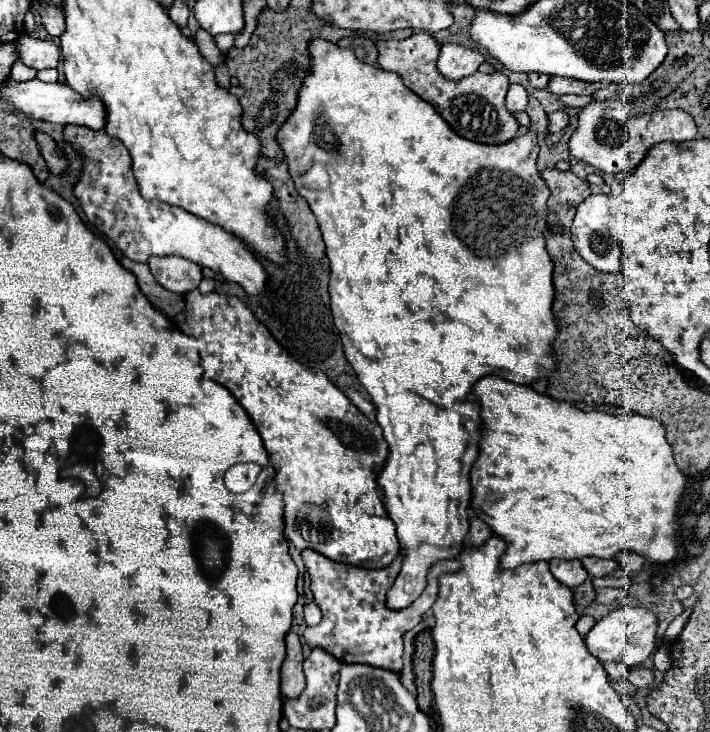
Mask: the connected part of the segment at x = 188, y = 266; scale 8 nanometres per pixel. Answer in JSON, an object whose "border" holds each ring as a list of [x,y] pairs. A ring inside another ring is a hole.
{"border":[[[151,256],[147,264],[155,280],[175,294],[187,294],[203,280],[201,266],[185,260],[183,256]]]}

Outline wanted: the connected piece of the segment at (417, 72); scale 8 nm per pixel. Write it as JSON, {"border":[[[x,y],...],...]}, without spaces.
{"border":[[[417,32],[405,40],[377,40],[379,56],[377,64],[383,70],[401,76],[403,84],[421,96],[425,102],[437,108],[437,112],[449,122],[449,126],[463,138],[481,144],[503,144],[515,138],[519,124],[515,116],[505,108],[505,94],[509,90],[509,80],[503,72],[483,74],[475,72],[463,80],[447,80],[437,70],[437,56],[441,44],[427,32]]]}

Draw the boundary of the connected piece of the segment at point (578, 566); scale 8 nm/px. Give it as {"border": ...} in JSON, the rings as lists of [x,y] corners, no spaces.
{"border":[[[551,560],[549,570],[561,584],[569,588],[583,584],[587,578],[587,572],[579,560]]]}

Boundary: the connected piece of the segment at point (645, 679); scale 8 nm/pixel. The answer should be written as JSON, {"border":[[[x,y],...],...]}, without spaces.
{"border":[[[629,668],[629,676],[627,680],[635,686],[635,688],[649,688],[653,684],[653,670],[647,668]]]}

